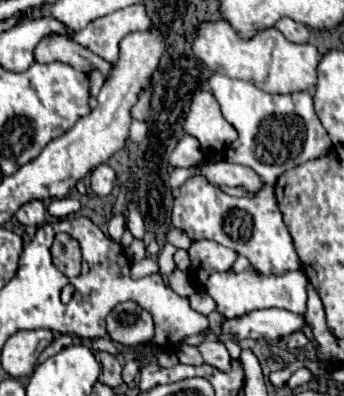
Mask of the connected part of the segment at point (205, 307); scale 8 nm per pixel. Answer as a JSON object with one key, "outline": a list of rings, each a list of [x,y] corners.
{"outline":[[[194,292],[192,296],[190,296],[190,306],[196,310],[196,312],[200,312],[200,314],[204,314],[204,316],[208,316],[212,310],[214,310],[214,300],[206,294],[206,292]]]}

